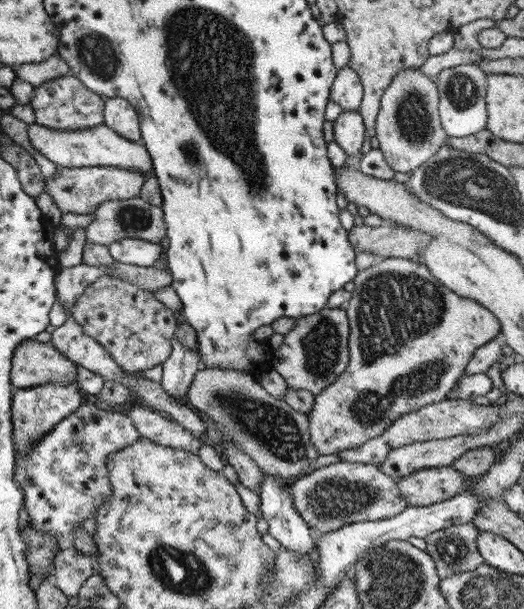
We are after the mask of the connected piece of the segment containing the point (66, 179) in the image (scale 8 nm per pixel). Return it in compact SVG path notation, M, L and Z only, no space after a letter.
M56 166L55 174L45 180L45 191L54 199L54 204L62 213L92 215L103 202L138 197L145 183L145 177L139 172L115 166L80 168Z

